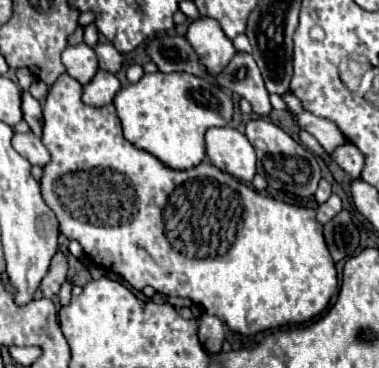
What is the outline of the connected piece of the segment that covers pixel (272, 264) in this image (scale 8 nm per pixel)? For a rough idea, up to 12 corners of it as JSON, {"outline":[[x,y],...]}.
{"outline":[[63,73],[41,195],[91,263],[231,331],[338,290],[313,209],[173,171]]}

